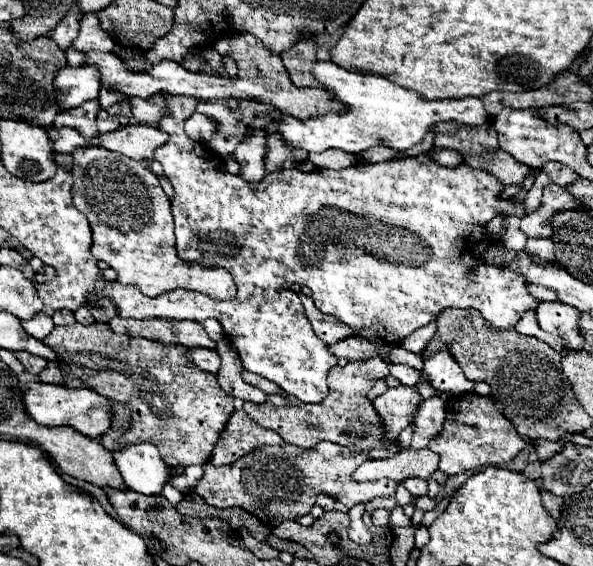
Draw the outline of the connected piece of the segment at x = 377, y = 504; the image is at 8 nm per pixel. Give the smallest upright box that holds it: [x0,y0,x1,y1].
[364,496,396,528]

